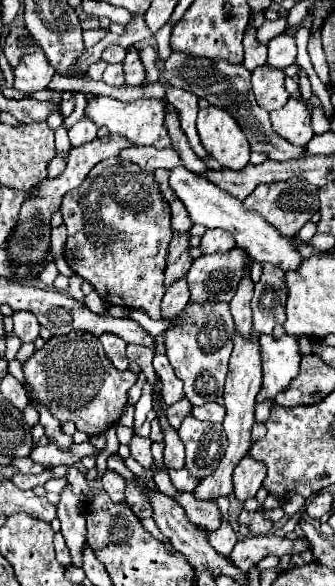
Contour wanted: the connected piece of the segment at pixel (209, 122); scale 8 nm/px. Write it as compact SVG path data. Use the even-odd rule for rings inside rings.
M212 105L199 110L196 130L198 130L200 142L202 142L202 146L206 148L206 152L208 152L214 160L218 160L222 168L242 170L242 168L248 164L248 160L250 160L250 144L248 144L246 136L242 134L238 123L225 110Z

